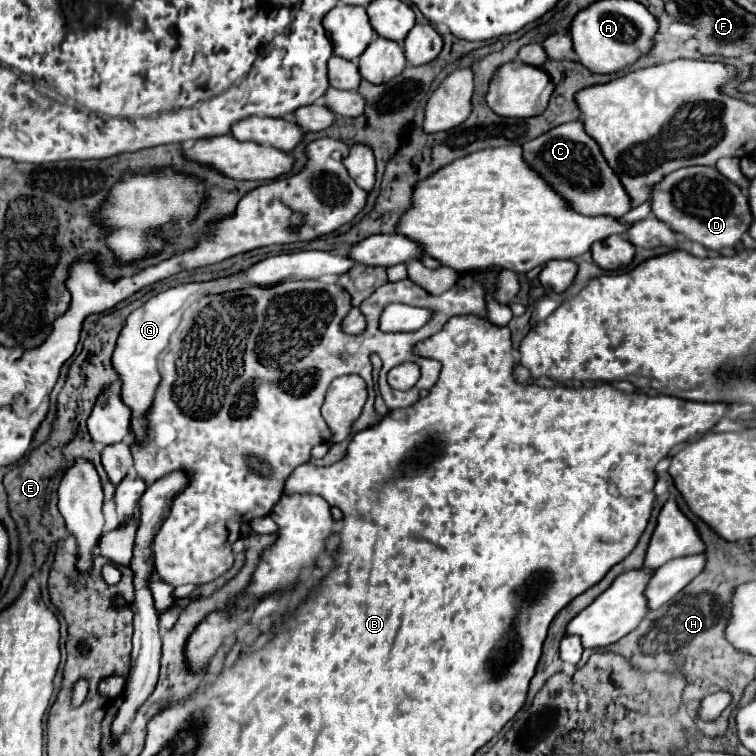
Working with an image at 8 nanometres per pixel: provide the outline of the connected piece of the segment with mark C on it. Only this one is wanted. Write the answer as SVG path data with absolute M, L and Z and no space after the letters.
M580 120L556 126L550 132L526 142L522 148L526 162L536 172L540 172L554 186L554 190L562 194L582 214L610 214L620 218L632 208L628 192L620 184L614 170L608 166L598 142L586 134Z

